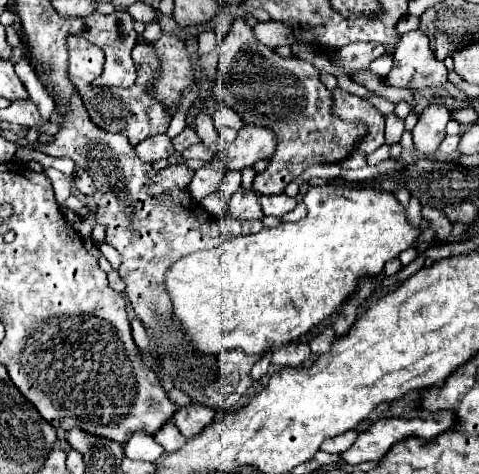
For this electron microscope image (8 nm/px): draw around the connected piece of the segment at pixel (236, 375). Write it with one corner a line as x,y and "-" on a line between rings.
74,93
74,99
70,101
70,111
62,117
62,127
54,135
54,143
48,143
46,147
38,143
38,149
50,157
74,159
76,165
88,171
94,179
98,189
94,195
94,201
98,203
96,223
106,225
106,243
122,255
118,273
126,283
124,293
144,327
154,331
162,367
174,377
174,385
186,391
192,401
208,405
214,411
232,409
252,387
254,381
248,375
252,369
250,363
260,357
246,357
244,365
238,365
236,369
236,365
218,365
220,357
216,355
198,355
196,351
190,351
188,345
182,345
182,335
174,335
176,327
170,319
170,299
164,291
164,273
172,263
194,251
214,249
226,239
238,237
242,231
246,233
246,223
230,217
220,217
220,223
214,223
214,215
202,207
194,207
194,201
188,195
188,183
194,169
186,163
176,163
156,171
136,155
124,135
96,127
78,93

